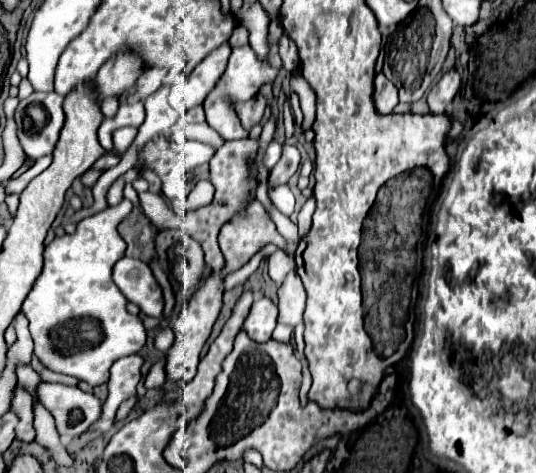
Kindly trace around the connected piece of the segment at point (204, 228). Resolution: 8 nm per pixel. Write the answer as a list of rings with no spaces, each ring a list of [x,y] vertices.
[[[238,139],[238,141],[228,141],[228,145],[222,145],[216,155],[210,159],[210,181],[216,187],[214,201],[202,209],[188,211],[184,221],[186,221],[186,231],[190,237],[200,241],[204,249],[204,259],[212,269],[220,269],[224,265],[218,241],[216,241],[216,231],[230,221],[240,209],[246,207],[246,203],[254,197],[256,191],[256,181],[248,179],[248,159],[254,159],[258,151],[258,141],[252,139]]]

